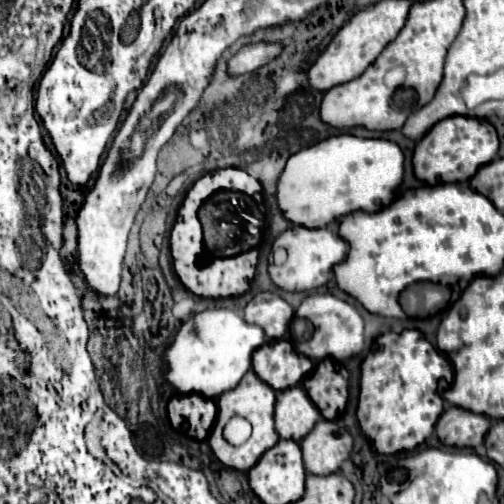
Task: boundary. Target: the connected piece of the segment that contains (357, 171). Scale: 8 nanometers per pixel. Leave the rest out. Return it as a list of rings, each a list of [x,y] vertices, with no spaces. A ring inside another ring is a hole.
[[[352,134],[330,136],[310,148],[304,148],[288,158],[288,164],[278,182],[278,206],[284,218],[306,228],[324,228],[350,212],[378,212],[392,204],[396,188],[404,178],[404,154],[396,142],[382,138],[356,138]]]

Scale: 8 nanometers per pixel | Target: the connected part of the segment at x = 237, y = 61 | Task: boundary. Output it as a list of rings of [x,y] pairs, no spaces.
[[[268,42],[268,44],[254,44],[254,46],[244,46],[230,62],[228,62],[228,70],[232,74],[242,74],[242,72],[250,72],[256,70],[264,64],[268,64],[272,58],[276,58],[280,54],[282,46],[278,42]]]

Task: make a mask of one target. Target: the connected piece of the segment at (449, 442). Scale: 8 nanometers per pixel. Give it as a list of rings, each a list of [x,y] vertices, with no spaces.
[[[456,406],[444,410],[444,414],[436,424],[438,438],[446,446],[456,446],[456,448],[480,446],[488,430],[490,430],[488,416],[480,416]]]

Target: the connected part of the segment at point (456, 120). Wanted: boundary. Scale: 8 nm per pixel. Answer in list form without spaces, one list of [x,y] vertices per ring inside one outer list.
[[[450,116],[434,124],[434,128],[418,142],[418,150],[414,150],[414,174],[418,180],[434,186],[444,182],[468,182],[476,168],[494,160],[498,152],[498,134],[496,128],[488,120],[466,118],[466,116]]]

